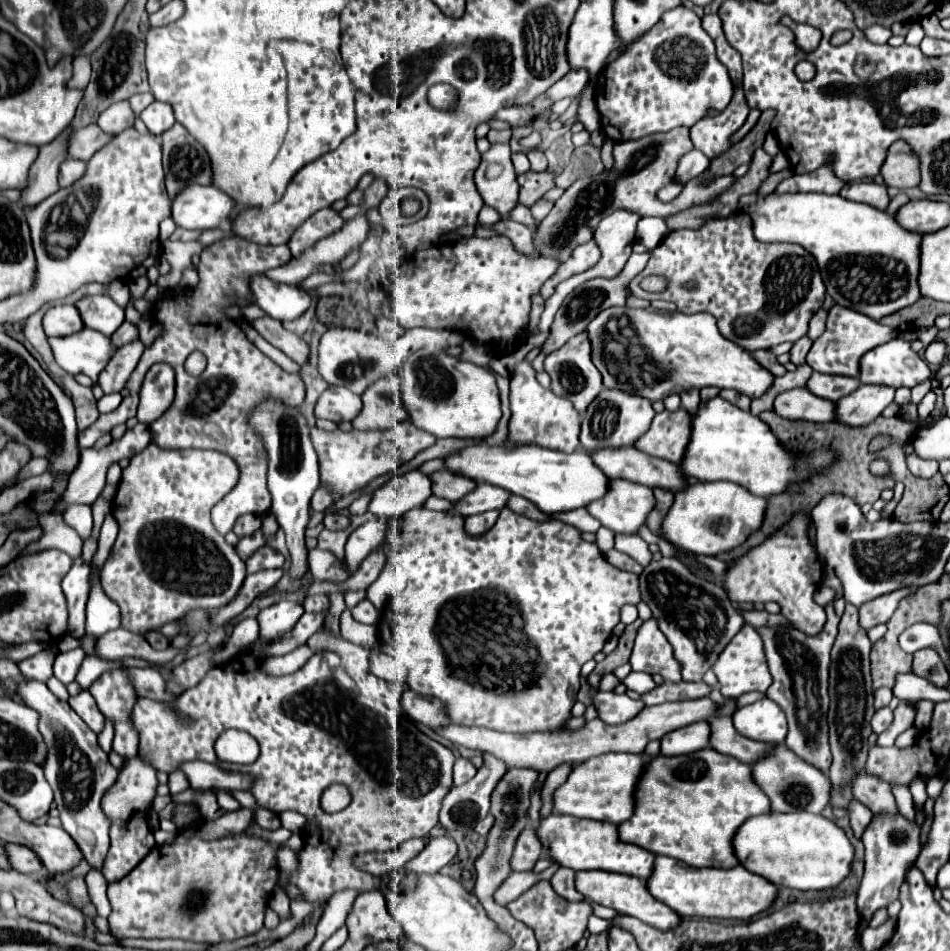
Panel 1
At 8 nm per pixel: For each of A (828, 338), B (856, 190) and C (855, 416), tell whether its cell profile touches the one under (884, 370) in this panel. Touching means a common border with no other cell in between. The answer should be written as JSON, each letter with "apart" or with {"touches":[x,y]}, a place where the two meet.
{"A":{"touches":[872,349]},"B":"apart","C":{"touches":[878,384]}}

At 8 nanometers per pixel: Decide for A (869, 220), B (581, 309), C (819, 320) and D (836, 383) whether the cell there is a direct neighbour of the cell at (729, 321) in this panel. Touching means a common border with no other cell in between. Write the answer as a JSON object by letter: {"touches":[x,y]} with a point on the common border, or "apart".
{"A":{"touches":[787,243]},"B":{"touches":[645,265]},"C":{"touches":[810,319]},"D":"apart"}

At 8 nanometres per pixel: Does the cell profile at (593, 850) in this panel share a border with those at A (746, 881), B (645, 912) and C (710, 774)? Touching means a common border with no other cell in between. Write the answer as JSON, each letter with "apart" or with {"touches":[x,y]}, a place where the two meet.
{"A":{"touches":[651,868]},"B":{"touches":[612,871]},"C":{"touches":[632,843]}}

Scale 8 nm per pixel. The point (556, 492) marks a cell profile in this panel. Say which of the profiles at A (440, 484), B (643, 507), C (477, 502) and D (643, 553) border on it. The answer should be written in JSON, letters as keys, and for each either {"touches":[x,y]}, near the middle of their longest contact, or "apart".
{"A":{"touches":[460,475]},"B":{"touches":[603,494]},"C":{"touches":[495,485]},"D":"apart"}

